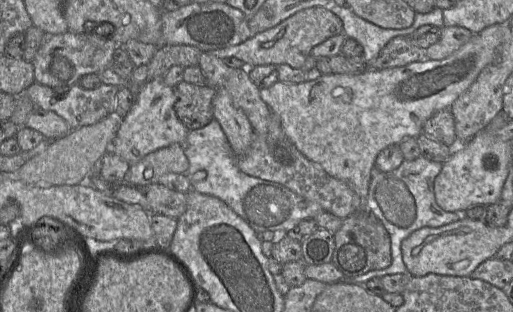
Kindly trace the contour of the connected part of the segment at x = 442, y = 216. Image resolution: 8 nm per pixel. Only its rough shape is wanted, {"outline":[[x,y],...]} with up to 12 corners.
{"outline":[[420,156],[371,171],[365,208],[388,231],[392,262],[339,282],[409,273],[401,242],[467,217],[436,202],[443,163]]}

